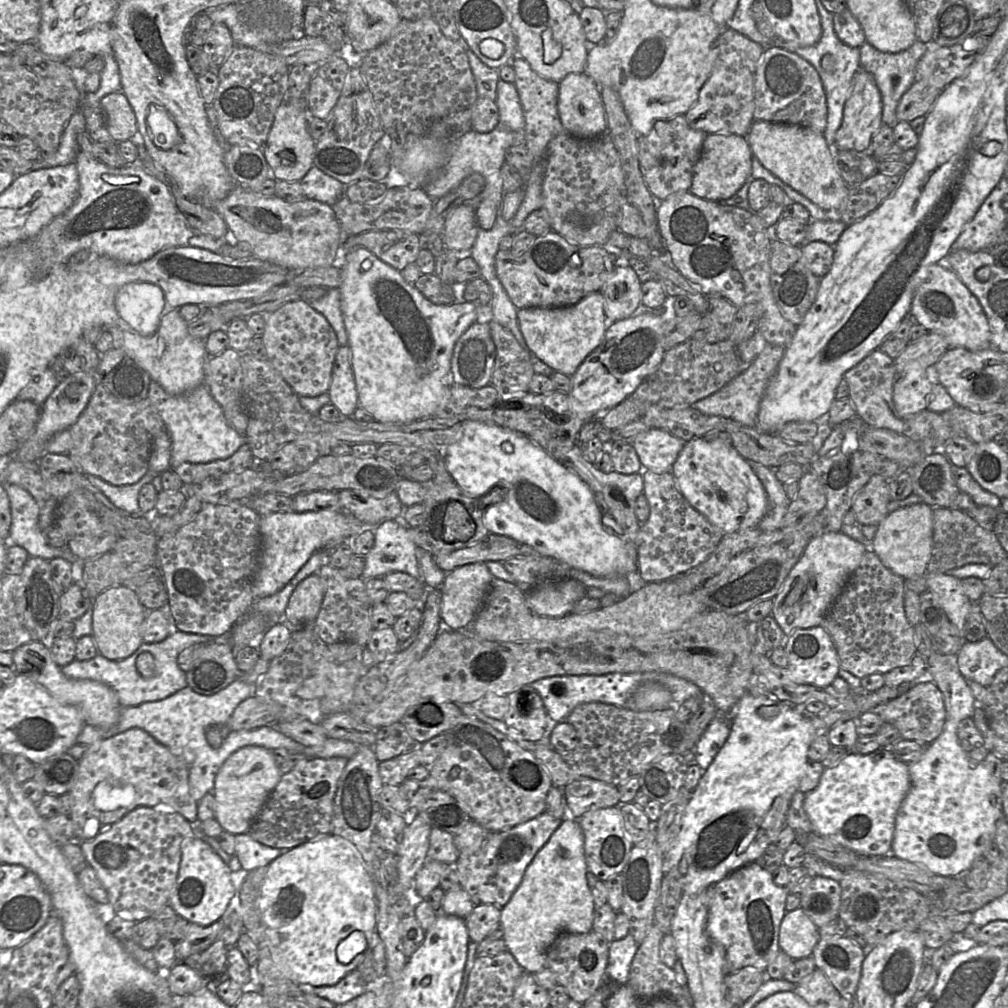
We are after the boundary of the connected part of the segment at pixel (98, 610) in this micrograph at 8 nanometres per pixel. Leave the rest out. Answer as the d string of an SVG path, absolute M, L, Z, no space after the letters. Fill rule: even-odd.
M120 586L101 592L93 601L92 617L92 637L98 653L112 661L123 660L131 656L144 642L143 625L147 612L133 589Z

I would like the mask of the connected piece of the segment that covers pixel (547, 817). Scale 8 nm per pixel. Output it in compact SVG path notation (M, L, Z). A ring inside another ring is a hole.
M547 811L509 829L490 832L481 848L471 855L460 854L454 867L459 874L461 887L475 905L493 904L504 907L522 881L526 868L562 820Z

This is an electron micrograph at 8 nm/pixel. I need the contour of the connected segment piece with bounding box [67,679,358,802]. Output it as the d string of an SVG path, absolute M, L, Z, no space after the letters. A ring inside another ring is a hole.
M237 679L216 694L205 696L196 693L189 686L171 696L138 706L122 707L116 725L109 729L84 725L76 742L67 753L77 761L82 758L86 749L92 744L102 741L130 728L139 728L149 733L159 743L167 747L177 758L190 765L189 788L192 798L199 802L207 793L212 792L215 778L224 762L233 753L246 746L259 746L269 750L284 748L291 754L303 754L308 758L329 759L333 757L352 758L358 746L350 741L328 738L324 744L316 747L304 746L280 733L275 726L263 726L253 730L232 731L221 747L213 749L206 739L206 729L211 725L227 724L237 706L244 700L254 696L254 686L243 679Z

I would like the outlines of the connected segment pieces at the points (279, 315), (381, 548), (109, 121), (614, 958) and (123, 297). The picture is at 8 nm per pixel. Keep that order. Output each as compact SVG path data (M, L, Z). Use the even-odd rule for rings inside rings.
M302 299L285 303L277 310L263 314L263 317L265 329L262 339L266 359L298 396L316 397L327 393L340 346L327 319L313 309L310 302Z
M386 520L374 529L374 545L365 556L365 567L361 574L363 580L383 577L391 572L405 572L423 582L419 563L417 561L417 546L409 537L401 520Z
M119 91L104 96L101 99L101 108L110 137L117 143L125 140L136 143L137 120L125 94Z
M630 933L622 939L611 941L605 971L606 977L613 979L619 985L627 984L637 949L638 944Z
M132 282L115 294L119 317L141 336L151 336L159 328L165 307L163 290L150 282Z

